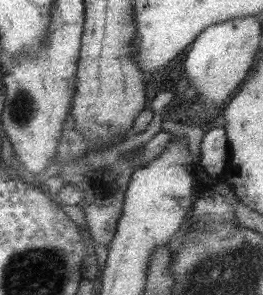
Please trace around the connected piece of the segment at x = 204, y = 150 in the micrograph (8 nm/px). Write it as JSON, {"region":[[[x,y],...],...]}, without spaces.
{"region":[[[213,126],[201,138],[199,165],[212,181],[219,180],[229,159],[225,129]]]}

